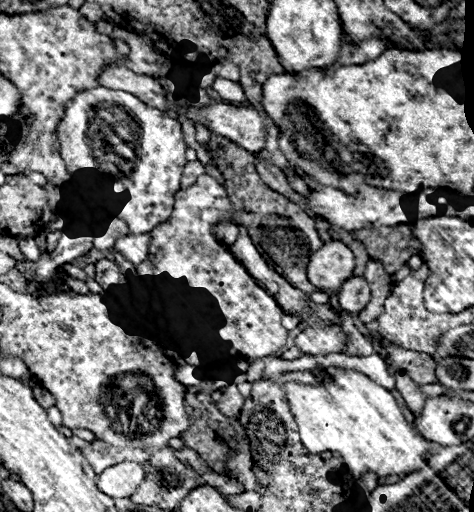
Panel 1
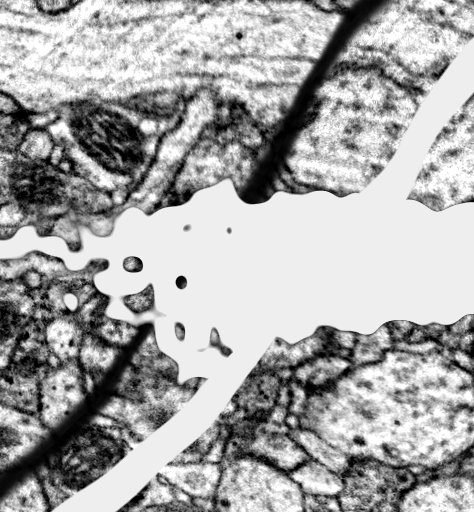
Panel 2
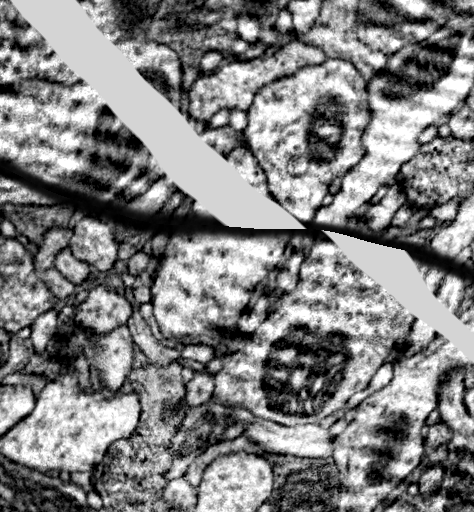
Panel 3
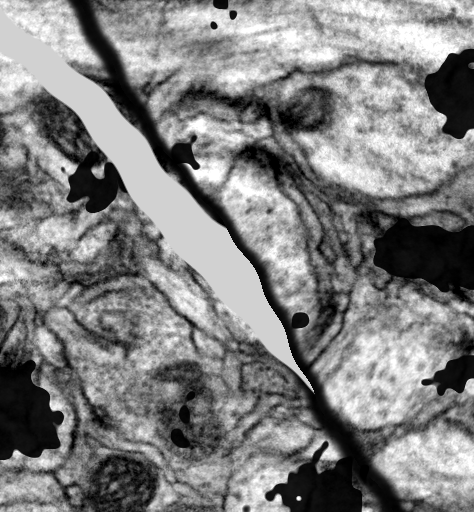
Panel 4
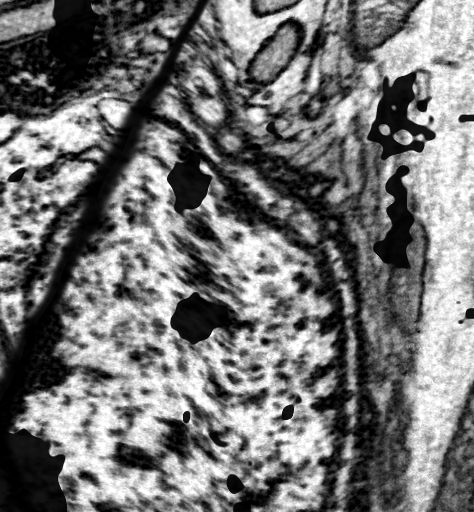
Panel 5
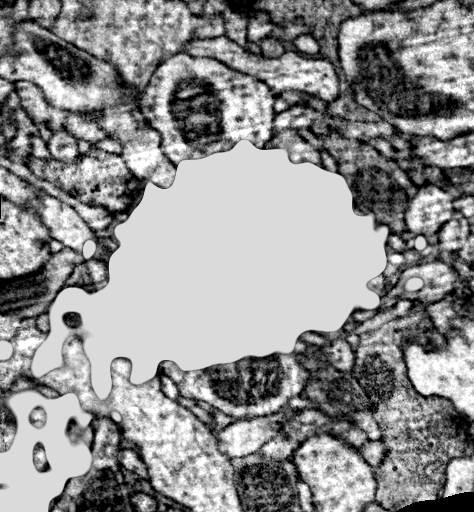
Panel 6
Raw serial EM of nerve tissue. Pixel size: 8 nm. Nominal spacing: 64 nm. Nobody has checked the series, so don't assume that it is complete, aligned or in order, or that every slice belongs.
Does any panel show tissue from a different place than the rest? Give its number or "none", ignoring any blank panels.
5

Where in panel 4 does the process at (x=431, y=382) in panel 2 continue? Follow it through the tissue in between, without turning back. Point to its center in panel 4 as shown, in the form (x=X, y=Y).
(x=400, y=361)

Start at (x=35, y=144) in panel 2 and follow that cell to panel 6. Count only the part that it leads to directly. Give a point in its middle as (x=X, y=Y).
(x=63, y=146)

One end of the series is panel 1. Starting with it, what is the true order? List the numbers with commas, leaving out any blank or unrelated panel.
1, 6, 3, 4, 2

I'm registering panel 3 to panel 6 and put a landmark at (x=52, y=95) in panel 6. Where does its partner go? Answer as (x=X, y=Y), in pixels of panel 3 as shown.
(x=460, y=83)

